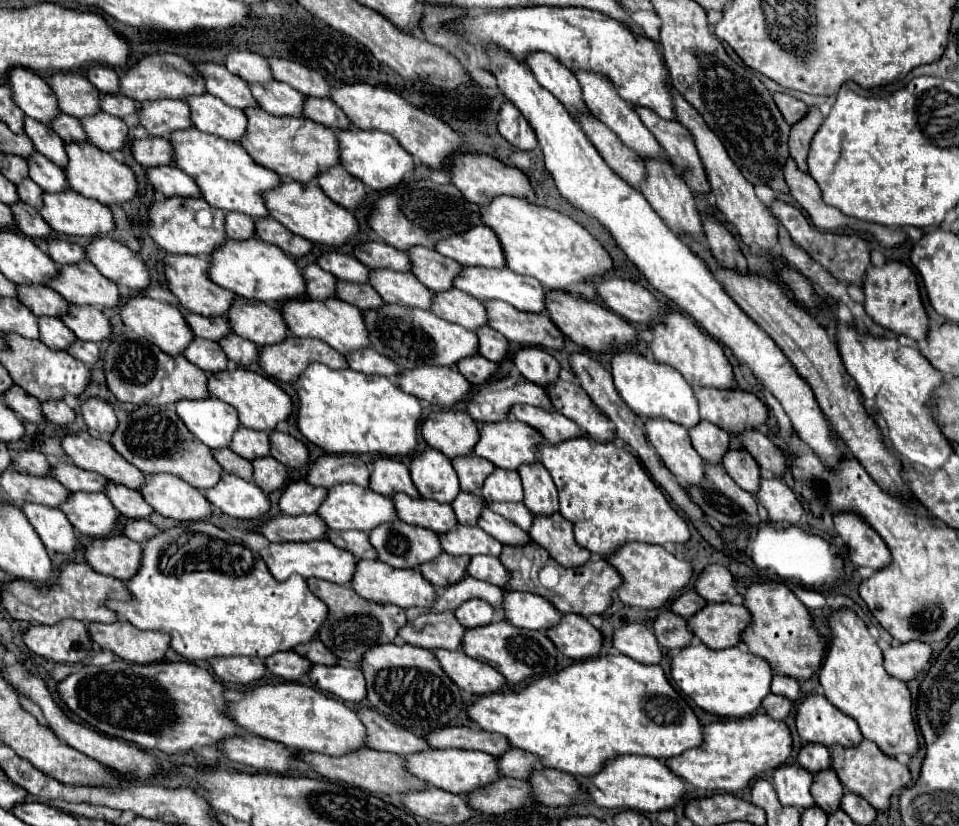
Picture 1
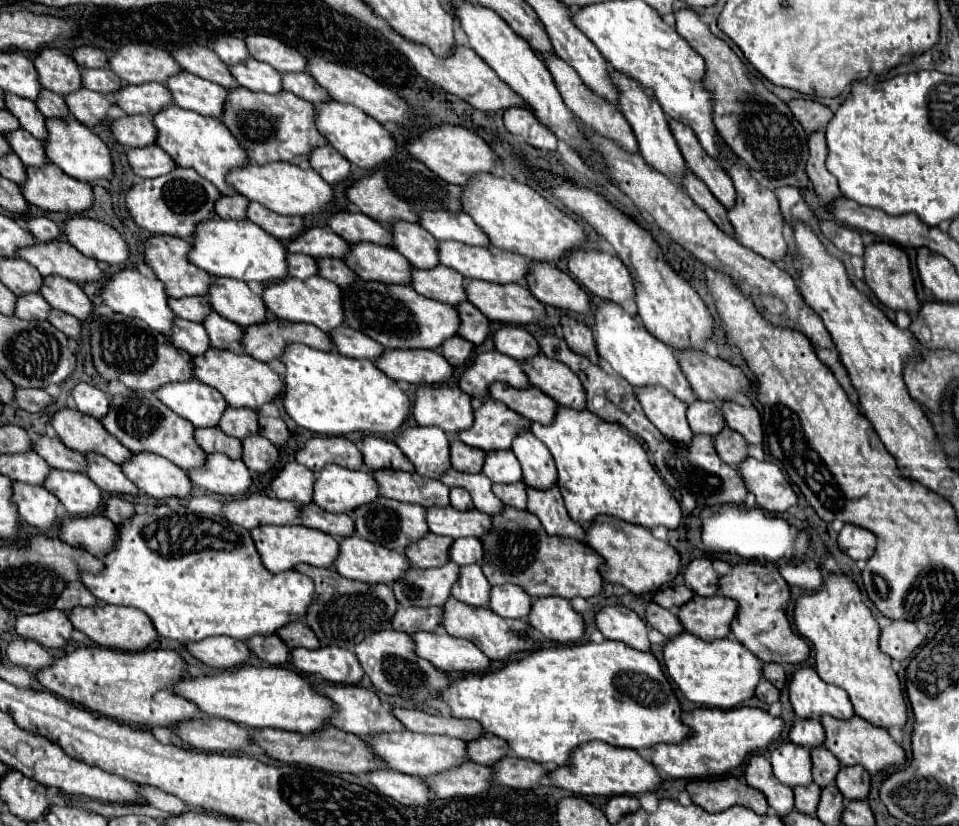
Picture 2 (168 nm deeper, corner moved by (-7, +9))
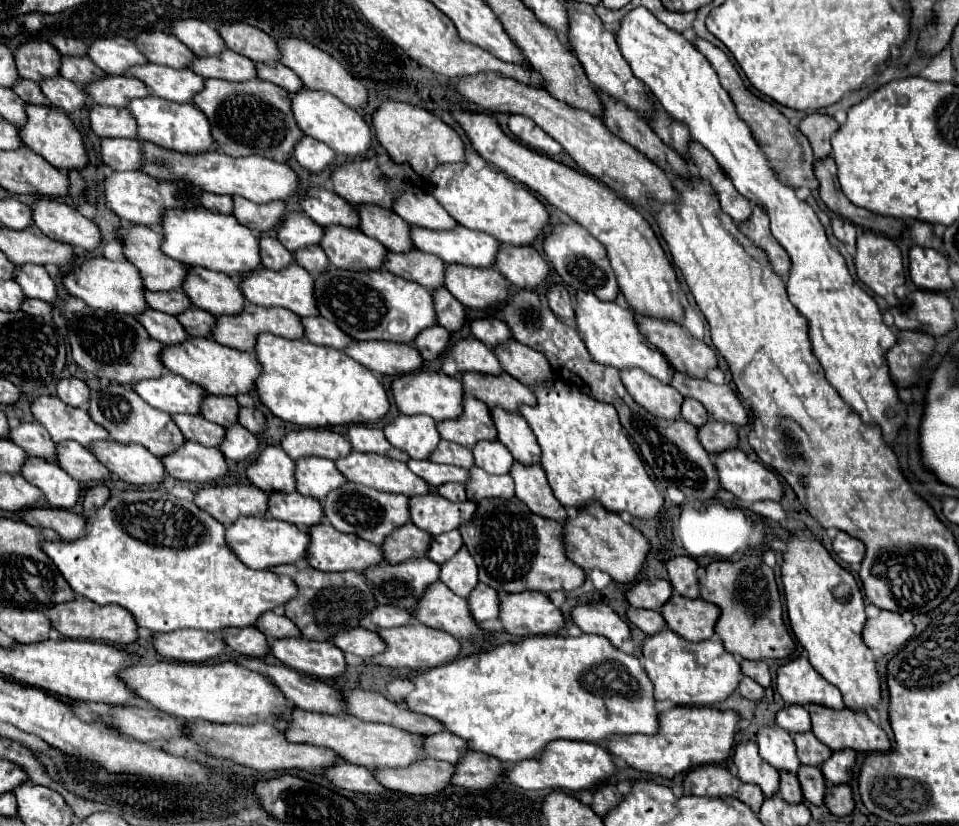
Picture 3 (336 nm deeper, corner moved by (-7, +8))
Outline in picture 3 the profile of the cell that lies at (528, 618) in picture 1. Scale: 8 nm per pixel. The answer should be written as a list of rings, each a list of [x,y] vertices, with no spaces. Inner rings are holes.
[[[479,584],[471,596],[467,598],[471,614],[477,622],[485,622],[485,620],[493,620],[499,618],[499,606],[501,606],[501,594],[497,590],[493,590],[491,586]]]

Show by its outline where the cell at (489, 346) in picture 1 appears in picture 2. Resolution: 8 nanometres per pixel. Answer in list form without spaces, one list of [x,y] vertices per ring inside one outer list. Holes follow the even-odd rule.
[[[469,301],[459,303],[455,309],[457,309],[459,321],[461,321],[459,331],[457,331],[459,337],[463,337],[463,339],[467,339],[467,341],[471,341],[475,345],[483,343],[483,339],[489,335],[487,317],[481,311],[477,311],[477,307],[469,305]]]

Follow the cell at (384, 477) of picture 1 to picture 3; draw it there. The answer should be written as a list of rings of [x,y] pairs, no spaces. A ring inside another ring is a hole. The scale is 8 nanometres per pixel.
[[[349,426],[349,440],[355,452],[363,454],[381,454],[389,456],[399,462],[409,462],[409,456],[395,446],[391,446],[379,428],[369,428],[369,426]]]

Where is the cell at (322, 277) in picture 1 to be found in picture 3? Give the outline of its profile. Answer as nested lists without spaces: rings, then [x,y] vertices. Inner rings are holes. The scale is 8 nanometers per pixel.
[[[261,236],[259,244],[261,244],[261,258],[265,268],[283,270],[293,264],[293,254],[275,236]]]

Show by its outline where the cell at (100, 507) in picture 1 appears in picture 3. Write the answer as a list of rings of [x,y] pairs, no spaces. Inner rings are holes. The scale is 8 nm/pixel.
[[[29,456],[21,470],[21,476],[33,486],[41,488],[53,508],[69,510],[81,500],[81,484],[69,474],[65,474],[65,470],[57,466],[57,462],[47,462],[43,458]]]

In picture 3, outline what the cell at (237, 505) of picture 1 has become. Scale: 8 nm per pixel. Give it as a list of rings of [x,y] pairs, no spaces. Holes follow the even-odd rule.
[[[185,442],[179,450],[163,458],[169,476],[183,482],[215,484],[229,474],[227,460],[221,450],[205,448],[197,442]]]

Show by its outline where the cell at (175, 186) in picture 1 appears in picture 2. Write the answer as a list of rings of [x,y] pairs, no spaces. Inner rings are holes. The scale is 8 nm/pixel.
[[[159,145],[127,149],[127,161],[139,177],[159,177],[175,167],[173,159]]]

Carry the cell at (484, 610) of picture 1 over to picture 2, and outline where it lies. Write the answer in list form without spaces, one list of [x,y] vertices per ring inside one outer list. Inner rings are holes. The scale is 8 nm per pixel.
[[[461,565],[459,579],[455,581],[451,595],[463,603],[469,603],[475,607],[487,607],[489,589],[491,585],[485,579],[479,565]]]

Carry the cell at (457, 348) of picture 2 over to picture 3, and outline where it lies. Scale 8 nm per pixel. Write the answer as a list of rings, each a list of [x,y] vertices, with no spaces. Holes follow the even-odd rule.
[[[433,326],[417,336],[415,346],[419,348],[425,360],[435,360],[449,348],[449,342],[451,342],[451,334],[441,326]]]

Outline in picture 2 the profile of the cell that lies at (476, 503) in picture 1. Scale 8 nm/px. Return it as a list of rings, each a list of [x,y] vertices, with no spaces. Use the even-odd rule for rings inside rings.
[[[453,487],[453,489],[451,489],[449,501],[451,501],[451,505],[453,505],[455,509],[461,509],[461,511],[473,509],[473,501],[471,501],[469,493],[467,493],[465,489],[461,489],[461,487]]]

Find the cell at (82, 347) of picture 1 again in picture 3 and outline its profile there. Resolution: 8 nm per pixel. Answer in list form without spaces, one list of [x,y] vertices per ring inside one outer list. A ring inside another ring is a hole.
[[[27,298],[21,308],[23,308],[23,312],[27,312],[31,316],[41,316],[41,318],[51,316],[51,312],[53,312],[51,304],[47,304],[43,300],[33,300],[33,298]]]

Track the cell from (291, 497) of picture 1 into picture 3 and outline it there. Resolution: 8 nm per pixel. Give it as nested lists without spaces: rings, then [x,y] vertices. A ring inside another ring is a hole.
[[[275,446],[259,452],[247,466],[249,480],[265,492],[295,492],[295,462]]]

